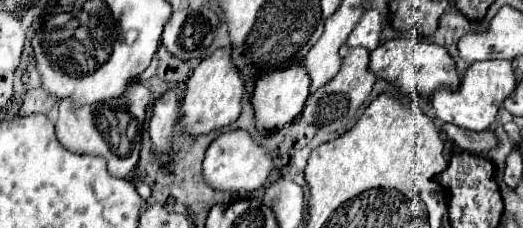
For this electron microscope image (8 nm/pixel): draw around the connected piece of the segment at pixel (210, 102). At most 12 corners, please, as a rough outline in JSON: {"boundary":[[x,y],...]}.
{"boundary":[[231,49],[187,81],[181,123],[193,135],[233,123],[245,81]]}

